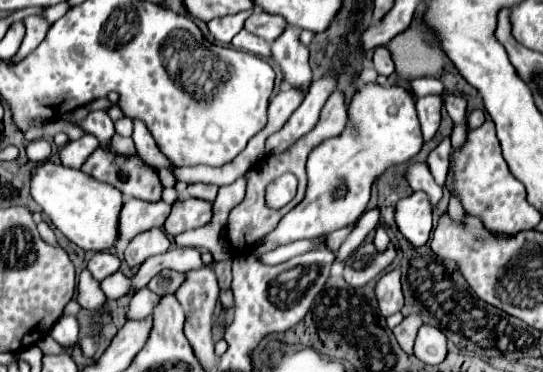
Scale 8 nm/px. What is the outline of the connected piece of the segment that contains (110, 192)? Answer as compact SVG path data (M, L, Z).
M44 161L32 175L30 193L48 219L78 247L86 251L106 251L116 245L120 211L124 207L124 197L116 187L86 175L80 169Z

